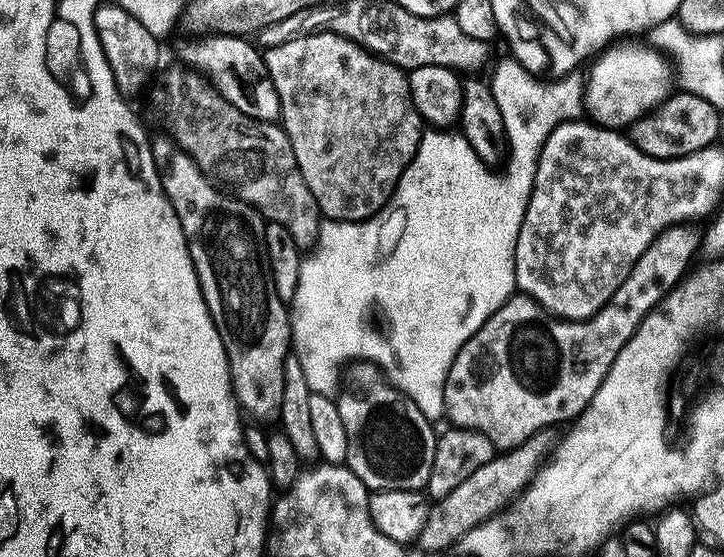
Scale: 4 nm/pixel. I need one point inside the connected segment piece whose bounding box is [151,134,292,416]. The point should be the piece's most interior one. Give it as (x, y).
(225, 235)

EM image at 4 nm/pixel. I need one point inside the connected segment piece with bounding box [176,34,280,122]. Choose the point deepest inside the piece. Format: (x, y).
(233, 66)

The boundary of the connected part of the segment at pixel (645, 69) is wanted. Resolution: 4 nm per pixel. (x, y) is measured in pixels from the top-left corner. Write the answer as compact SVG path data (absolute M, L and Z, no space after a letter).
M624 38L613 42L591 61L592 69L588 72L588 80L583 81L584 86L584 112L587 119L602 128L613 130L627 129L635 120L660 107L674 92L674 68L669 57L658 48L653 48L651 43L639 44L639 39Z

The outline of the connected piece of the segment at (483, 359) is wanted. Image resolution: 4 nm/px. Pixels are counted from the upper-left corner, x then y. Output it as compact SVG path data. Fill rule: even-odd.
M691 227L668 228L654 240L634 262L634 270L614 290L614 294L588 320L562 320L549 318L536 301L523 294L514 294L484 323L458 350L448 371L444 387L444 410L447 419L457 428L472 428L475 432L486 434L498 450L517 448L526 438L543 428L560 426L563 420L575 421L576 417L594 398L602 378L614 366L618 350L630 342L646 314L659 305L665 295L679 285L685 277L692 254L701 247L699 235L691 232Z

